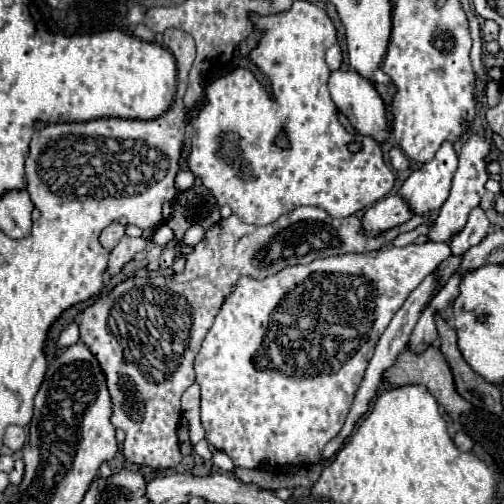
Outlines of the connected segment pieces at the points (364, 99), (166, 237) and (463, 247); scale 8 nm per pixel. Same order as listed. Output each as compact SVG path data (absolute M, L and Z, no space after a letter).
M338 69L338 71L330 73L328 89L330 89L332 101L336 103L338 111L342 111L348 117L348 121L360 135L372 137L378 145L388 143L388 139L390 139L390 129L388 129L388 121L386 121L388 107L384 105L384 99L380 97L380 93L376 93L376 87L368 79L360 77L360 73L356 73L354 69L348 69L348 71Z
M160 223L156 229L154 229L154 235L152 235L152 241L160 247L164 247L166 243L170 243L174 239L174 233L168 229L166 223Z
M482 207L472 209L472 213L468 215L466 227L450 241L452 253L454 253L454 255L462 255L462 253L466 253L472 245L478 245L478 243L486 237L488 229L490 229L490 221L486 219L486 213L482 211Z

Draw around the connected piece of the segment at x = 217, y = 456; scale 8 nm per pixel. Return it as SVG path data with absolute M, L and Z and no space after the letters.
M210 449L210 451L212 451L212 459L210 459L212 467L222 469L222 471L228 471L228 473L232 473L232 471L234 471L234 463L232 463L232 459L230 459L226 453L216 451L216 449Z

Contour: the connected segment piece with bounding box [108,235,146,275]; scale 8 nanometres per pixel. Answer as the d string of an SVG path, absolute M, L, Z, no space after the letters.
M124 235L124 237L120 239L120 243L118 243L118 245L112 249L112 253L110 253L108 273L110 273L110 275L116 275L136 253L144 251L144 247L146 247L146 239Z

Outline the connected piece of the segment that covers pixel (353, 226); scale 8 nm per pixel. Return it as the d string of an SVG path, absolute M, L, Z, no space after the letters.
M298 207L278 221L258 227L240 221L236 215L222 219L220 223L212 225L204 239L194 245L194 249L184 255L186 267L180 275L170 277L130 277L124 283L116 285L110 293L102 295L90 307L82 311L78 317L80 325L80 341L88 345L90 353L98 359L102 373L106 375L106 385L112 397L112 425L126 433L122 453L130 463L140 467L148 465L152 469L168 469L176 467L182 459L178 449L178 423L180 423L180 395L186 387L194 383L194 357L200 349L200 343L210 329L216 313L220 311L226 295L232 291L230 287L242 275L256 275L258 279L270 277L284 267L298 265L298 263L312 263L320 257L332 257L342 253L366 253L376 251L392 243L400 233L414 231L420 225L432 227L438 217L438 211L430 211L426 215L414 215L410 221L380 233L378 237L366 235L362 231L362 219L350 215L346 219L332 219L320 207Z

